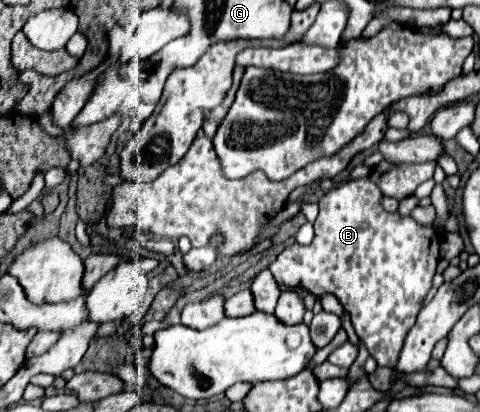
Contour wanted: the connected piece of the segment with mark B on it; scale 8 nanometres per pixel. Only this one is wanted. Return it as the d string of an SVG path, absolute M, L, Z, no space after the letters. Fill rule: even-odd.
M368 177L358 181L346 181L340 187L330 189L318 201L320 215L314 223L314 241L310 245L294 243L292 247L286 247L270 265L270 271L280 285L302 285L316 297L322 297L324 293L334 293L342 307L350 313L358 337L366 343L370 355L378 361L378 365L396 367L406 333L416 323L420 301L432 287L432 277L440 259L440 235L432 227L416 223L412 217L384 211L380 205L380 197L382 193L378 185L372 183Z

